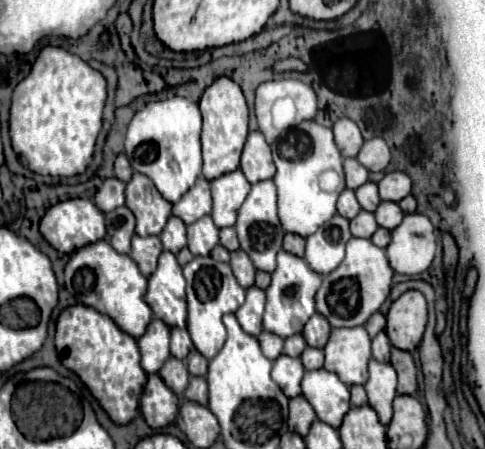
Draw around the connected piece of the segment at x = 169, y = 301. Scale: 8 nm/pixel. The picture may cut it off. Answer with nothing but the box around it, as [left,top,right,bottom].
[144,252,186,328]

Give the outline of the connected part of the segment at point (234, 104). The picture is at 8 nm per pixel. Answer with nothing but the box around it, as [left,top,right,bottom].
[200,78,248,180]

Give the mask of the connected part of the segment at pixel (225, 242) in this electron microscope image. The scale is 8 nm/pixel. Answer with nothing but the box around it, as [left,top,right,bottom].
[220,228,240,252]

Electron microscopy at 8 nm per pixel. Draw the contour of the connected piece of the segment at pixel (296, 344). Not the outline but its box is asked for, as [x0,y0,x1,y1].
[284,334,306,356]

